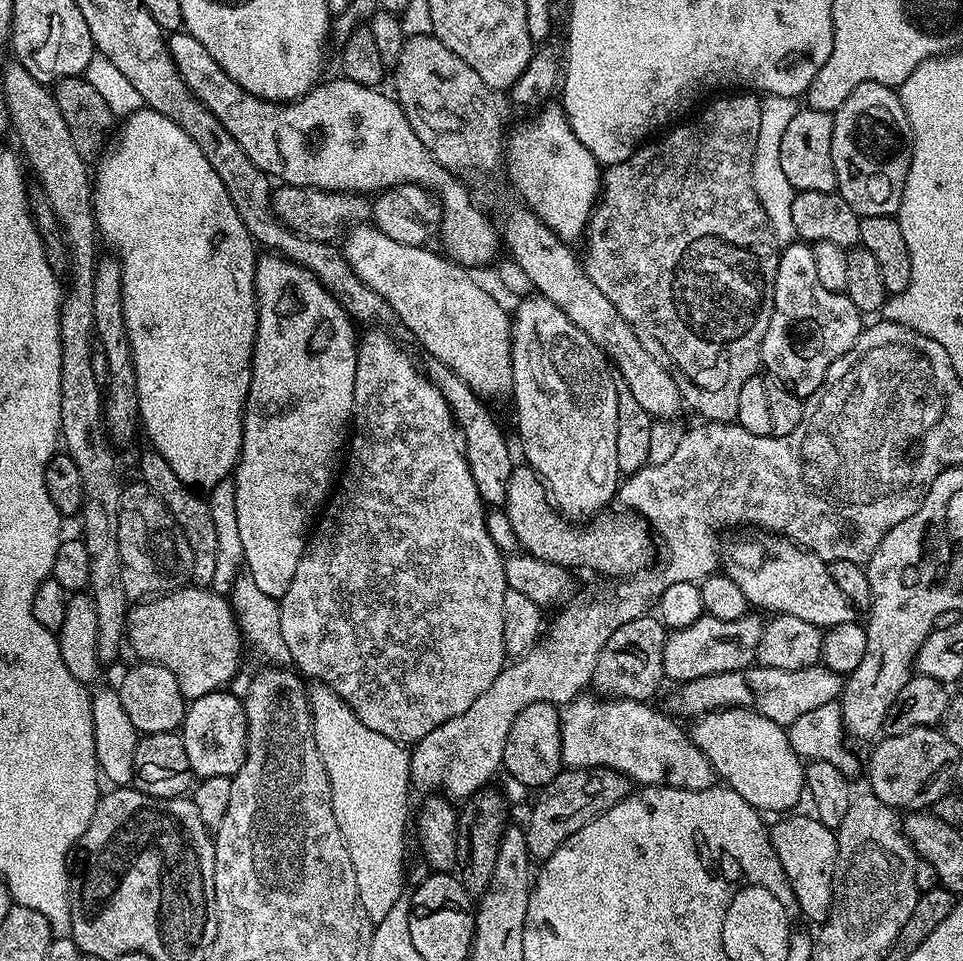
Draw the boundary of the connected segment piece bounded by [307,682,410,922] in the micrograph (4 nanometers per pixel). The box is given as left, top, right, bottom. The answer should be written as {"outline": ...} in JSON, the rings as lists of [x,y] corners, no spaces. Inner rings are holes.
{"outline":[[[313,683],[307,689],[308,703],[312,706],[312,729],[314,742],[318,746],[318,754],[326,766],[326,774],[330,778],[334,818],[338,818],[338,826],[342,830],[342,838],[346,838],[350,850],[350,862],[354,862],[354,882],[358,882],[358,898],[362,910],[373,922],[385,917],[398,901],[405,885],[406,863],[404,864],[404,826],[408,822],[408,762],[410,752],[407,747],[390,738],[386,734],[378,734],[378,730],[370,730],[350,710],[350,706],[334,690],[325,684]]]}

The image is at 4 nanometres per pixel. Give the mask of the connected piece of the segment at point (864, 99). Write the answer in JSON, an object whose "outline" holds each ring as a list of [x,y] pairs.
{"outline":[[[862,82],[862,86],[858,86],[850,94],[850,98],[846,98],[846,102],[842,102],[842,106],[833,115],[832,118],[832,141],[830,142],[830,154],[834,162],[834,174],[836,175],[836,192],[843,198],[849,206],[855,210],[860,216],[896,216],[900,210],[902,202],[902,194],[906,186],[906,178],[910,170],[910,162],[912,161],[912,131],[910,130],[910,118],[906,118],[906,110],[903,102],[900,101],[900,93],[895,87],[879,84],[878,82]]]}

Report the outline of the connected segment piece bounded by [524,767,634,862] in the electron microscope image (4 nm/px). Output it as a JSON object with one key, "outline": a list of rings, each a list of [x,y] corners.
{"outline":[[[565,767],[551,780],[539,789],[536,801],[532,804],[532,813],[528,816],[528,824],[524,828],[524,837],[528,847],[529,857],[538,858],[543,862],[566,842],[582,826],[594,822],[610,806],[618,806],[622,798],[626,798],[634,790],[633,781],[614,771],[613,768],[570,768]]]}

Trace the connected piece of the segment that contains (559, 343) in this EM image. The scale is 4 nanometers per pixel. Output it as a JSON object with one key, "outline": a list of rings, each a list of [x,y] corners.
{"outline":[[[539,294],[529,295],[521,299],[514,308],[512,320],[512,390],[510,400],[516,403],[516,428],[520,431],[520,444],[524,447],[523,459],[529,468],[535,470],[536,475],[544,482],[548,495],[557,512],[563,514],[569,521],[584,522],[589,518],[605,511],[605,508],[614,500],[622,483],[622,473],[618,466],[618,394],[616,393],[617,377],[610,367],[610,361],[602,349],[586,336],[554,302]]]}

